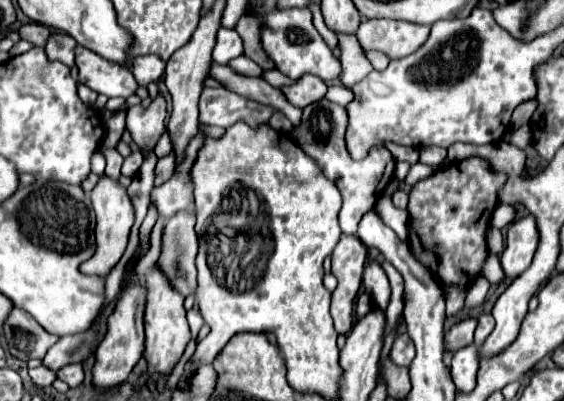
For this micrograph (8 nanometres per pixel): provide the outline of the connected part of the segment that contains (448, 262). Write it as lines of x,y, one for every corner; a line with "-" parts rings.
466,159
440,169
428,179
416,183
408,203
408,243
412,253
432,271
442,287
468,287
480,275
486,259
486,229
490,215
498,205
498,189
506,177
492,173
482,159

